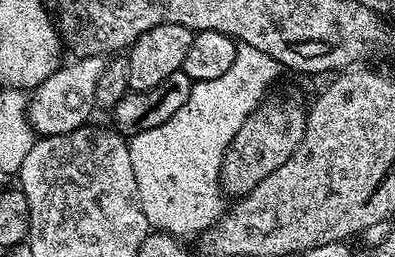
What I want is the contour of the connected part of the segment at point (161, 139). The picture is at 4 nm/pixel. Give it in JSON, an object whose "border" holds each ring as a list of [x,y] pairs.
{"border":[[[238,44],[235,63],[231,63],[225,74],[219,75],[219,79],[196,82],[187,103],[183,103],[183,107],[179,107],[167,123],[159,123],[159,127],[151,127],[151,131],[128,138],[131,171],[135,171],[139,203],[150,227],[162,233],[171,233],[178,239],[190,239],[204,234],[221,218],[227,208],[227,197],[221,187],[221,164],[225,152],[231,139],[235,139],[235,131],[243,127],[247,115],[251,115],[253,108],[266,100],[265,88],[276,79],[277,72],[278,63],[271,55],[265,55],[259,47]]]}

